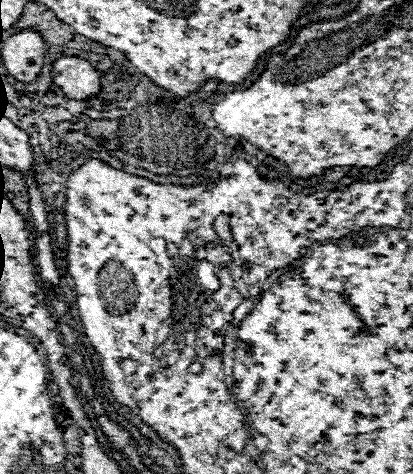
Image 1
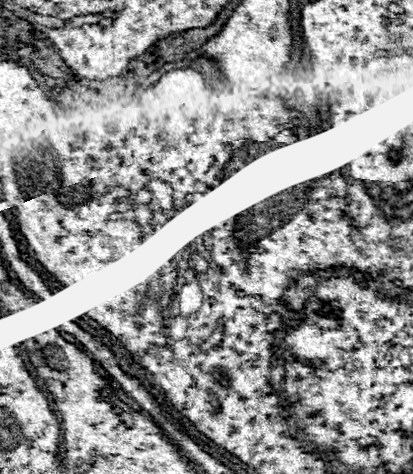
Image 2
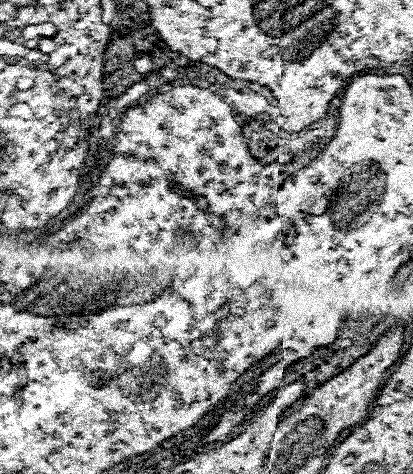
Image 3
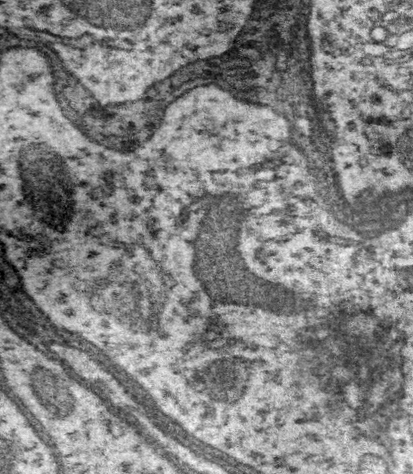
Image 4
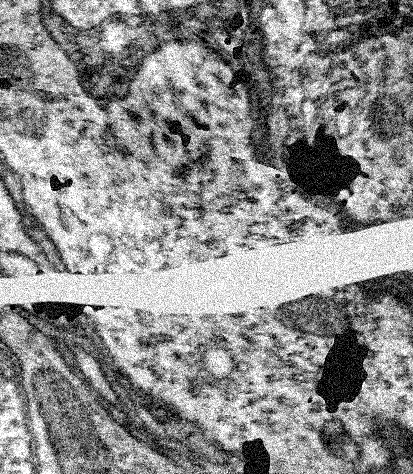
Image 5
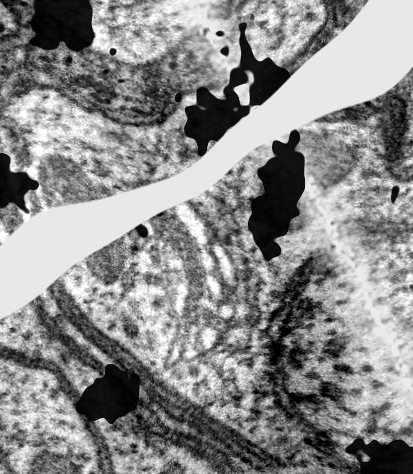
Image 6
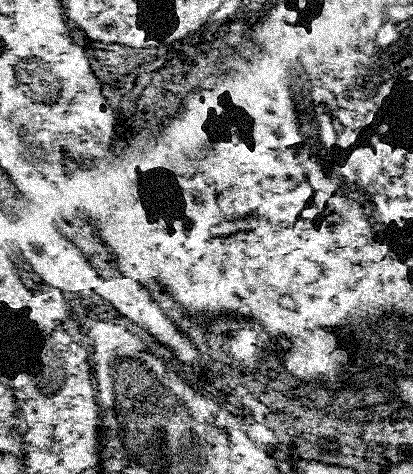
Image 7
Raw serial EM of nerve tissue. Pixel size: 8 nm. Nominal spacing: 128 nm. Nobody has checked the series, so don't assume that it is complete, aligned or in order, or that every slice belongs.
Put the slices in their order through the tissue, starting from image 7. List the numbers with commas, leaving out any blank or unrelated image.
7, 5, 3, 4, 2, 6, 1

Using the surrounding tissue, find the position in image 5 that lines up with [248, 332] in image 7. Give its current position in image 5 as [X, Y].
[185, 381]

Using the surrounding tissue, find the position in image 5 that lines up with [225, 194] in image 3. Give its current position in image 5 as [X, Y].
[174, 153]

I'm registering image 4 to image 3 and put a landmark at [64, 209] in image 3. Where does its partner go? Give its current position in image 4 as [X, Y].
[333, 214]

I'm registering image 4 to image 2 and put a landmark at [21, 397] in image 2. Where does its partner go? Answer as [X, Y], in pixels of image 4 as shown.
[10, 420]

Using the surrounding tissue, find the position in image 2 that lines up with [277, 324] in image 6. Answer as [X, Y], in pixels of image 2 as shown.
[249, 319]

